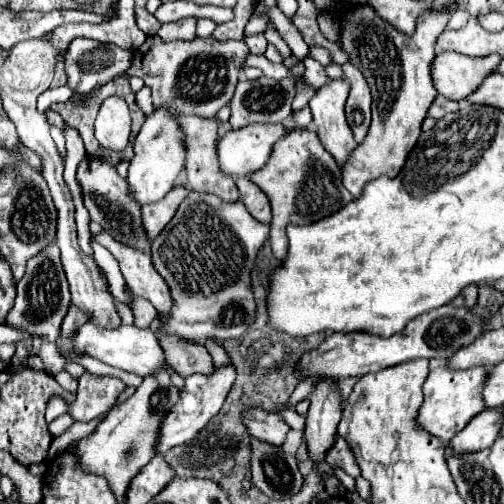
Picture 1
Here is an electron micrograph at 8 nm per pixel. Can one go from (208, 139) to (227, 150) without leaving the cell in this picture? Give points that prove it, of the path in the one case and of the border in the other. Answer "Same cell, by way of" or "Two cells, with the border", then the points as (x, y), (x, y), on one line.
Two cells, with the border (219, 138), (217, 149), (220, 168), (222, 169), (222, 172), (225, 172), (227, 175), (230, 175), (235, 179)

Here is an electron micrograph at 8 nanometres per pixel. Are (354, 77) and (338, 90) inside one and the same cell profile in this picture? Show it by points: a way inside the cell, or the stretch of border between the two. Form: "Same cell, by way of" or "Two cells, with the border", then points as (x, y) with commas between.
Two cells, with the border (345, 80), (349, 82), (349, 96), (345, 105), (346, 120), (358, 144)

